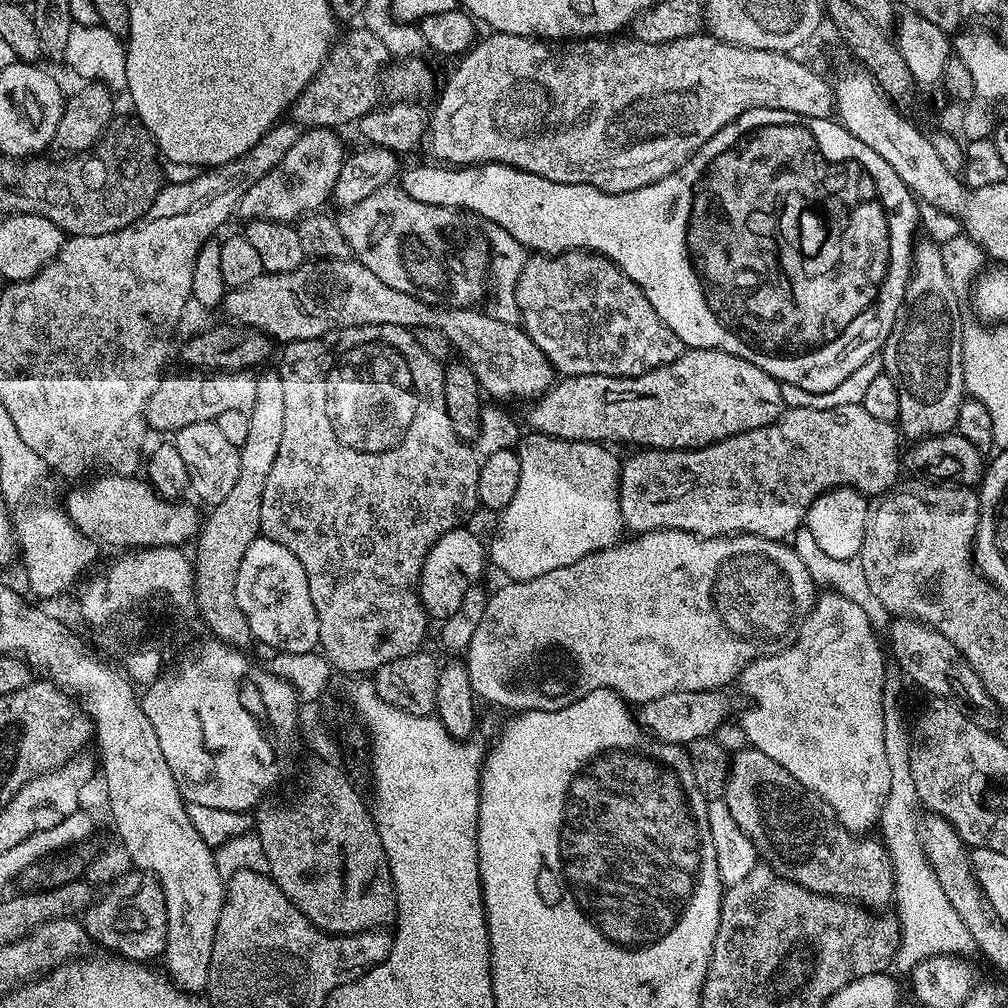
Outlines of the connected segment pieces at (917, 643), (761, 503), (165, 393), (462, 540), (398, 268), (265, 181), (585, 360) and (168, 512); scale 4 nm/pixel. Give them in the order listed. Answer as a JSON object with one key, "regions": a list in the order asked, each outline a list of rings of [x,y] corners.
{"regions":[[[[896,618],[887,625],[888,636],[892,639],[890,652],[896,655],[895,667],[910,681],[929,692],[929,697],[939,698],[945,702],[963,702],[973,709],[992,709],[991,696],[984,688],[978,674],[960,655],[958,646],[954,646],[936,628],[929,628],[913,618]]],[[[847,404],[834,406],[826,410],[817,408],[788,408],[779,420],[756,428],[752,432],[739,432],[717,444],[707,444],[705,448],[691,450],[640,450],[637,456],[623,461],[620,469],[620,518],[625,529],[632,534],[642,532],[688,532],[691,536],[709,538],[711,536],[739,536],[741,533],[750,536],[761,536],[763,540],[783,541],[791,537],[797,528],[805,523],[808,507],[824,492],[834,488],[855,488],[857,492],[868,498],[876,498],[887,493],[897,483],[896,475],[902,472],[901,433],[893,422],[878,422],[878,418],[866,414],[863,404]]],[[[204,370],[183,371],[177,376],[165,375],[161,379],[158,390],[150,398],[146,415],[148,427],[153,433],[175,434],[186,426],[194,426],[196,422],[206,422],[207,420],[215,422],[220,414],[228,413],[230,410],[249,413],[255,404],[255,399],[258,398],[258,379],[251,371],[213,371],[211,374]]],[[[461,526],[440,536],[422,566],[420,602],[425,613],[433,621],[443,622],[455,614],[464,595],[481,583],[480,575],[484,572],[484,560],[486,564],[486,548],[476,541],[474,533],[467,532],[466,529],[467,527]]],[[[389,186],[379,188],[358,206],[347,209],[338,223],[352,256],[366,266],[366,270],[378,274],[386,286],[410,292],[429,306],[442,306],[442,284],[446,284],[444,270],[448,264],[460,264],[462,272],[474,274],[474,278],[480,278],[482,268],[490,268],[487,235],[471,228],[463,218],[457,209],[418,202],[418,198],[410,198],[403,187]]],[[[311,128],[304,133],[290,148],[286,158],[270,170],[240,200],[238,216],[244,222],[253,220],[278,220],[281,222],[296,222],[309,213],[319,213],[324,203],[329,203],[332,191],[339,180],[346,161],[344,144],[339,140],[333,129]]],[[[583,250],[559,254],[532,254],[516,283],[519,323],[528,336],[548,356],[557,373],[570,376],[641,376],[673,364],[686,345],[658,318],[650,298],[607,256]]],[[[108,474],[100,479],[104,480],[89,488],[74,489],[68,496],[66,510],[69,523],[84,536],[91,537],[96,544],[124,548],[120,550],[143,550],[184,546],[187,540],[192,542],[199,537],[202,516],[196,513],[195,503],[173,506],[144,478],[125,479]]]]}

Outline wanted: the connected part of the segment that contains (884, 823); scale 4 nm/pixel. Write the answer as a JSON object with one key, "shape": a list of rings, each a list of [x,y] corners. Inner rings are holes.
{"shape":[[[888,716],[888,735],[884,737],[884,745],[886,763],[890,766],[890,784],[880,811],[878,829],[880,828],[884,851],[892,860],[894,912],[900,922],[898,952],[901,957],[916,956],[915,958],[964,954],[967,948],[973,947],[970,934],[966,926],[962,926],[962,918],[954,914],[954,908],[942,894],[942,886],[932,867],[928,865],[920,845],[917,798],[914,778],[910,774],[909,735],[906,724],[896,724],[896,716]]]}

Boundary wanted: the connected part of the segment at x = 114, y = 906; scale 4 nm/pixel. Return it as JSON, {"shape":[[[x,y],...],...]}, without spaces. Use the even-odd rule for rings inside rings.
{"shape":[[[129,870],[119,877],[120,881],[109,890],[108,894],[87,913],[86,927],[88,935],[97,945],[109,948],[112,954],[128,962],[152,962],[152,959],[163,957],[164,943],[168,937],[168,923],[166,922],[166,902],[164,889],[151,875],[139,870]]]}

